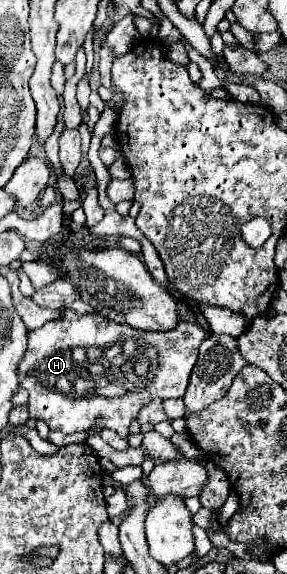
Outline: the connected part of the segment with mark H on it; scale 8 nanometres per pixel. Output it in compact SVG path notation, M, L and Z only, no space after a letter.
M73 310L61 312L61 320L51 320L29 332L29 346L19 364L19 380L29 392L27 406L31 418L43 420L51 430L61 430L63 434L87 432L91 426L99 424L101 428L111 428L121 436L129 436L131 420L147 402L155 398L181 398L185 394L199 356L199 346L211 336L211 332L197 322L181 322L167 332L143 332L127 324L111 322L101 314L79 316Z

